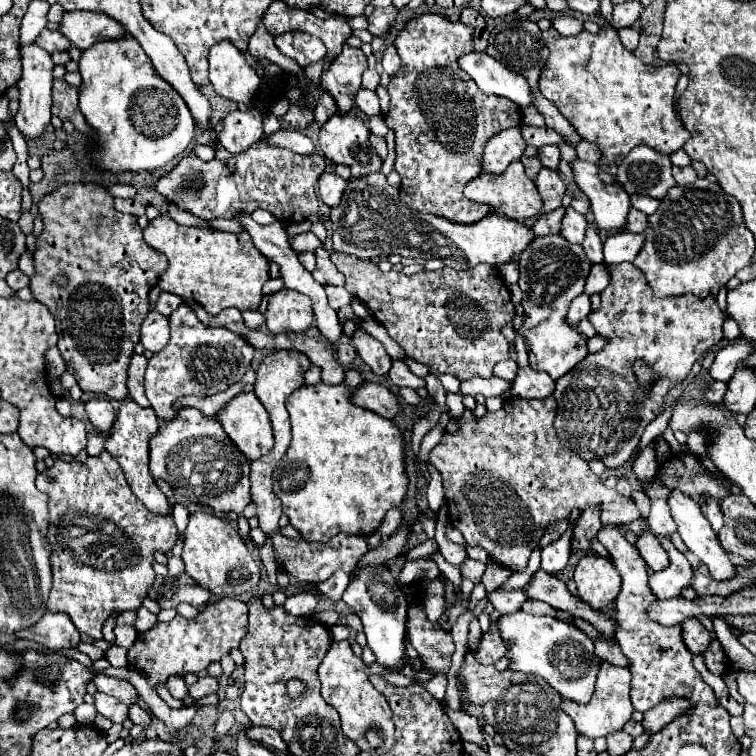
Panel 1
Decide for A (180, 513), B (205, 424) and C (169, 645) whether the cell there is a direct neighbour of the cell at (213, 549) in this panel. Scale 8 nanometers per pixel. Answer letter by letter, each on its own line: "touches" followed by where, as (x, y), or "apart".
A: touches (187, 522)
B: touches (212, 511)
C: touches (225, 596)

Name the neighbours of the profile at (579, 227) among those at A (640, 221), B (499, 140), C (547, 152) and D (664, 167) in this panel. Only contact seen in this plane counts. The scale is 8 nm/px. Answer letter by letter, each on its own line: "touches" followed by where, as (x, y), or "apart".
A: apart
B: apart
C: apart
D: apart

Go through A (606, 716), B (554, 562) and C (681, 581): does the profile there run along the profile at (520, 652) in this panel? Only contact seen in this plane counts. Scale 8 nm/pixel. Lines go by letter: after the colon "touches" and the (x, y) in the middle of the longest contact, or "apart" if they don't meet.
A: touches (592, 693)
B: apart
C: apart

